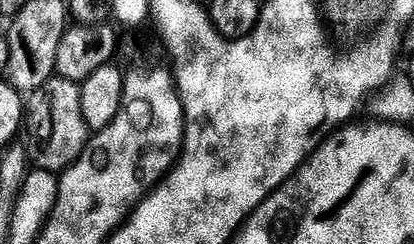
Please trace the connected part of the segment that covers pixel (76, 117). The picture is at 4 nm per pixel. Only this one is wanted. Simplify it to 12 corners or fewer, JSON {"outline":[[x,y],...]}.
{"outline":[[53,76],[27,95],[35,169],[63,172],[90,141],[80,86]]}

